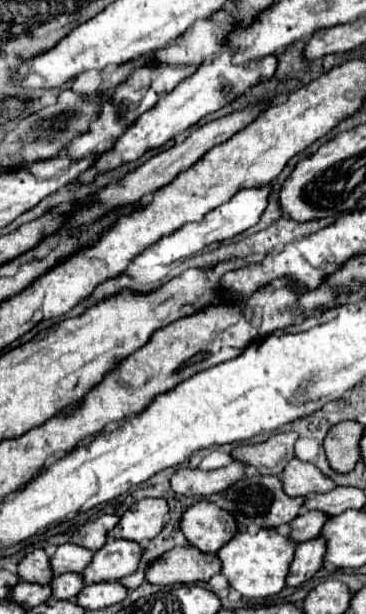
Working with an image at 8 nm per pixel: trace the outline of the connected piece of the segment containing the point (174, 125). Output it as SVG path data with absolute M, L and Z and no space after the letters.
M224 50L212 62L202 64L190 78L180 82L170 94L162 96L152 110L142 114L142 118L138 118L138 122L134 122L134 126L130 126L130 130L118 138L114 148L108 150L106 154L102 154L96 160L96 164L78 178L78 182L88 184L94 180L96 174L106 172L110 168L116 168L122 162L138 160L146 150L166 144L170 138L174 138L178 132L184 132L186 128L194 126L206 114L212 114L220 108L224 108L226 104L230 104L232 100L236 100L238 96L242 96L250 86L270 80L270 76L276 72L276 64L278 64L276 56L266 56L258 62L248 62L248 64L236 66L236 64L232 64L232 52Z

